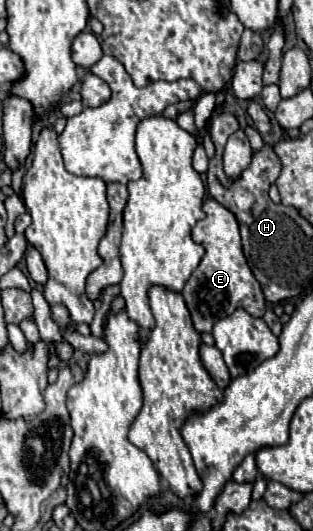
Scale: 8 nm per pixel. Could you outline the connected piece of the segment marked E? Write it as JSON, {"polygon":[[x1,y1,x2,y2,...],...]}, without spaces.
{"polygon":[[214,198,204,200,202,210,206,212,206,218,202,222,196,222,196,226,192,228,192,240,204,246,206,254,182,290,194,328,198,332,212,332,212,324,216,320,220,320,222,316,230,316,230,312,240,306,252,316,264,316,266,300,258,280,254,280,254,274,246,264,236,216]]}

